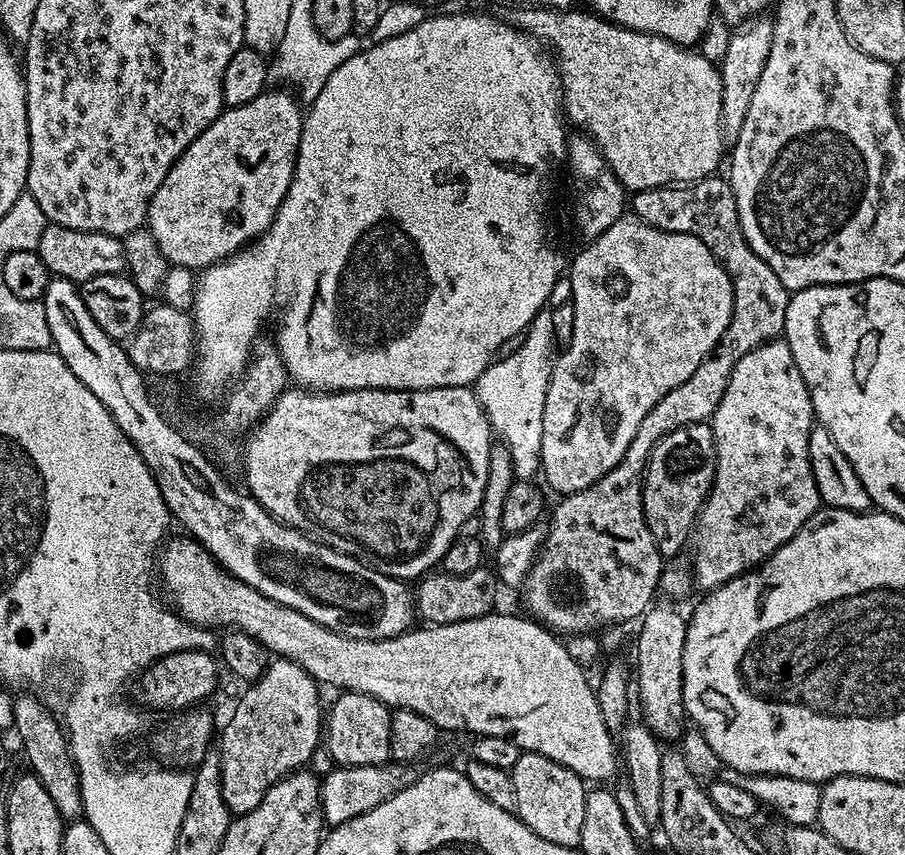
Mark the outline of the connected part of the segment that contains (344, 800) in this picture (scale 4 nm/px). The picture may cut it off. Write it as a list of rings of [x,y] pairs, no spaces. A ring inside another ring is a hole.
[[[408,762],[333,767],[333,772],[328,777],[323,777],[320,786],[320,805],[324,811],[325,825],[335,826],[342,822],[350,822],[350,818],[358,818],[374,810],[374,806],[382,806],[382,802],[394,798],[394,794],[406,790],[406,786],[415,782],[418,772],[412,768],[415,767]]]

